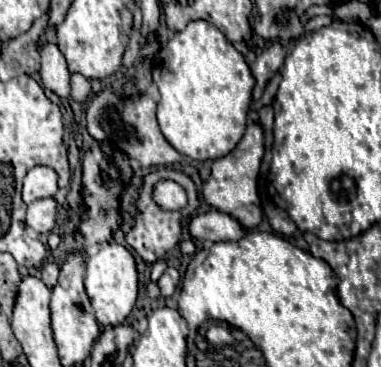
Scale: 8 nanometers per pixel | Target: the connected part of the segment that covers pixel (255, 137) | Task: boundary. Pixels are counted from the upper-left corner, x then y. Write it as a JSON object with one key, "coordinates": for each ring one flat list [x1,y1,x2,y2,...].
{"coordinates":[[249,123,239,145,225,157,219,157,211,163,211,175,203,185,203,199,209,207,223,211,237,219,243,229,255,229,261,225,261,201,257,195,257,175,259,163,263,157,263,131,257,123]]}

